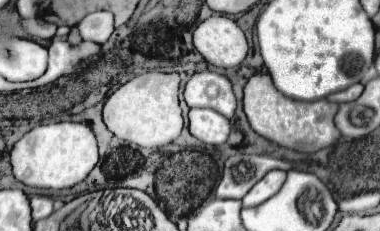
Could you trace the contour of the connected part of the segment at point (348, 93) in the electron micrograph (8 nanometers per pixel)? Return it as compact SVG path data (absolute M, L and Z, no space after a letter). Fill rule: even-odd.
M353 84L353 86L349 86L349 88L341 90L341 92L335 92L335 94L327 96L327 100L337 102L337 104L341 104L341 102L353 102L353 100L357 100L361 96L361 92L363 92L363 84Z

